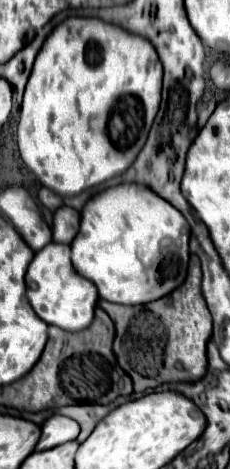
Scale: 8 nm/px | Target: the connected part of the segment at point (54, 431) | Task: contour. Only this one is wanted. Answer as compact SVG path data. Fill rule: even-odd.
M52 415L42 425L42 437L36 445L36 451L44 451L44 449L52 449L56 445L68 443L68 441L76 439L78 433L80 433L80 425L74 419L70 419L66 415Z

